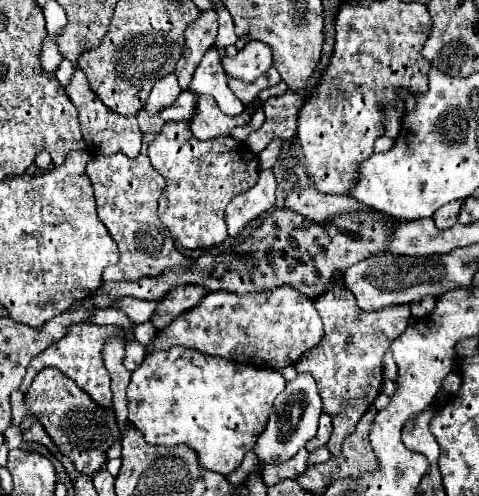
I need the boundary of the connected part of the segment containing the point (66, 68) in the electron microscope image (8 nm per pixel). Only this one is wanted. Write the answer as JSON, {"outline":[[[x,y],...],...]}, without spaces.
{"outline":[[[64,58],[57,70],[56,78],[63,89],[69,85],[69,79],[71,79],[71,77],[73,77],[73,73],[75,73],[76,66],[72,64],[73,63],[67,58]]]}

